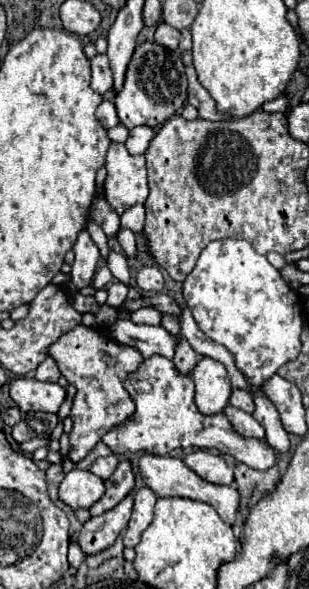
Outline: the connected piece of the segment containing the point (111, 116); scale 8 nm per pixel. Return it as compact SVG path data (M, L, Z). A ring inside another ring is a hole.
M105 98L99 108L97 108L97 120L101 122L103 128L115 128L119 124L119 118L117 118L117 112L115 112L115 106L109 98Z

